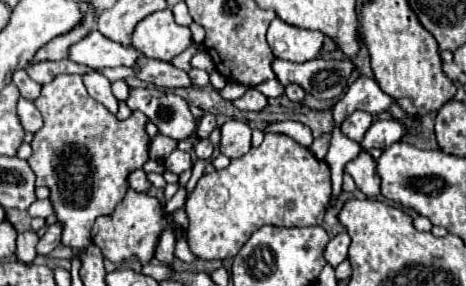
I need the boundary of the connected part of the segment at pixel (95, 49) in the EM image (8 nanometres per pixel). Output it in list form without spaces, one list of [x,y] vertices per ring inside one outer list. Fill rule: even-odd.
[[[95,28],[81,42],[73,44],[73,48],[69,52],[69,58],[73,62],[85,64],[95,70],[105,68],[105,66],[135,66],[139,56],[141,56],[141,52],[135,50],[133,46],[117,44],[117,42],[105,38]]]

